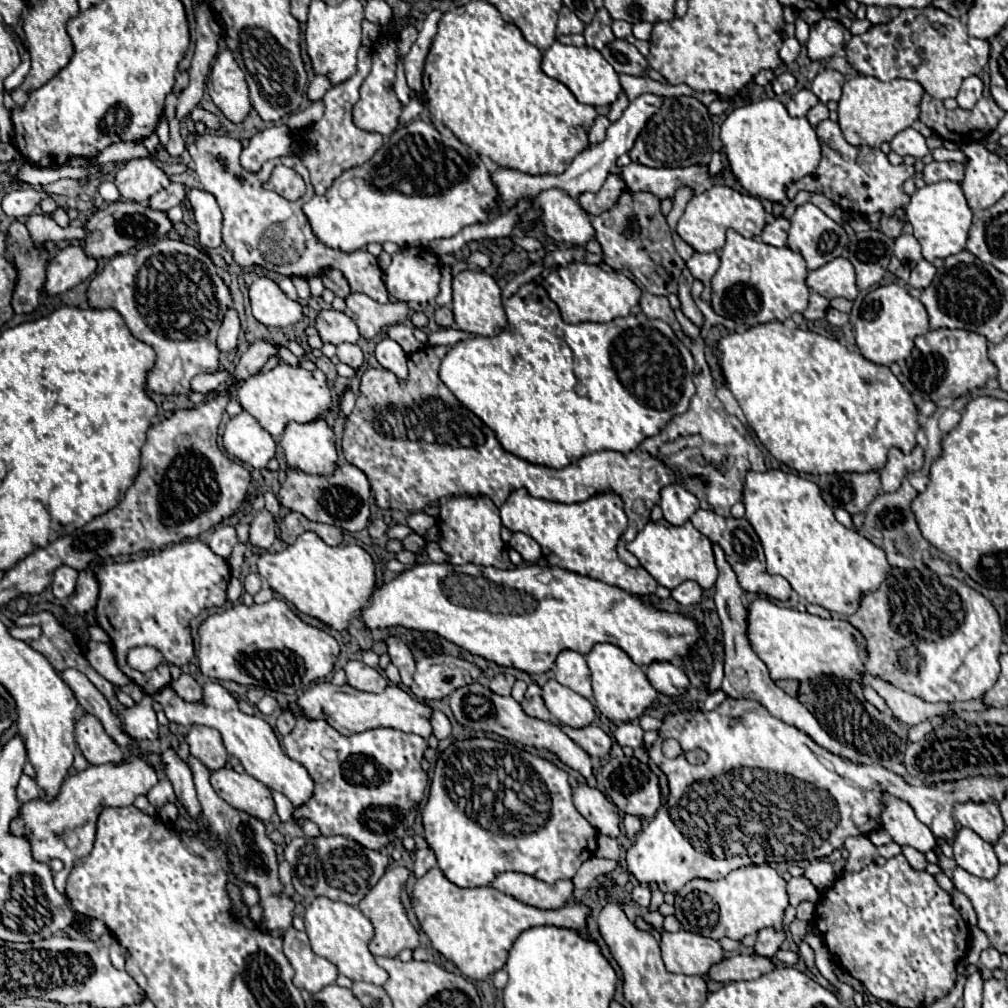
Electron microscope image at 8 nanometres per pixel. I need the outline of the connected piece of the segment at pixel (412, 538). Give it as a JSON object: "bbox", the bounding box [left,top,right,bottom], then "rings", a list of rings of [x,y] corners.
{"bbox":[402,533,426,553],"rings":[[[415,533],[408,535],[402,540],[403,547],[413,553],[418,553],[419,550],[425,545],[425,542],[426,541],[422,537]]]}

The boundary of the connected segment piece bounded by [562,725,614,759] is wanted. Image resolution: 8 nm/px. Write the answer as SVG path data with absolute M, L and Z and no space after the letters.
M562 725L562 729L566 731L566 735L570 735L570 739L574 739L594 759L604 759L612 751L614 739L600 727L590 725L590 727L582 727L582 729L574 731L572 727Z

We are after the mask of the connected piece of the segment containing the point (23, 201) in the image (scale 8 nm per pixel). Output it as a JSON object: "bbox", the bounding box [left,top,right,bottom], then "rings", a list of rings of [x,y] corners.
{"bbox":[2,189,50,219],"rings":[[[18,189],[18,191],[10,191],[4,197],[2,209],[8,217],[20,219],[20,217],[28,217],[34,211],[34,205],[38,205],[42,199],[50,197],[46,191],[36,191],[36,189]]]}

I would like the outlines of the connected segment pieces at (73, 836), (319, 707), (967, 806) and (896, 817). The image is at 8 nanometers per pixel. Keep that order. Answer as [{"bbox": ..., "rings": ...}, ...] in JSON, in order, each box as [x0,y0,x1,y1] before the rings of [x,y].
[{"bbox":[10,755,158,869],"rings":[[[130,755],[120,763],[90,765],[84,771],[68,775],[68,779],[62,783],[58,799],[48,803],[40,797],[36,801],[24,803],[20,819],[16,819],[10,829],[16,835],[30,835],[34,859],[42,863],[48,859],[62,859],[70,869],[92,851],[98,813],[104,807],[132,805],[138,795],[146,795],[156,783],[158,771],[142,755]]]},{"bbox":[294,683,432,739],"rings":[[[316,683],[308,691],[304,691],[296,699],[296,709],[294,709],[296,717],[324,719],[342,735],[354,735],[354,733],[362,733],[362,731],[368,731],[374,727],[392,727],[392,729],[400,729],[404,733],[416,733],[424,739],[428,739],[428,735],[432,733],[430,713],[432,713],[432,709],[428,705],[420,703],[418,699],[412,699],[406,691],[402,691],[400,687],[394,687],[394,685],[388,685],[384,689],[384,693],[374,695],[374,693],[364,693],[364,691],[352,689],[350,685],[336,687],[332,683]]]},{"bbox":[956,803,1006,845],"rings":[[[962,803],[956,807],[956,819],[992,845],[1006,829],[996,803]]]},{"bbox":[882,795,936,853],"rings":[[[886,795],[886,811],[882,813],[882,827],[890,833],[894,843],[902,847],[908,845],[918,849],[920,853],[926,853],[936,845],[932,831],[916,819],[914,811],[910,811],[910,805],[902,803],[900,799],[890,799],[890,795]]]}]

